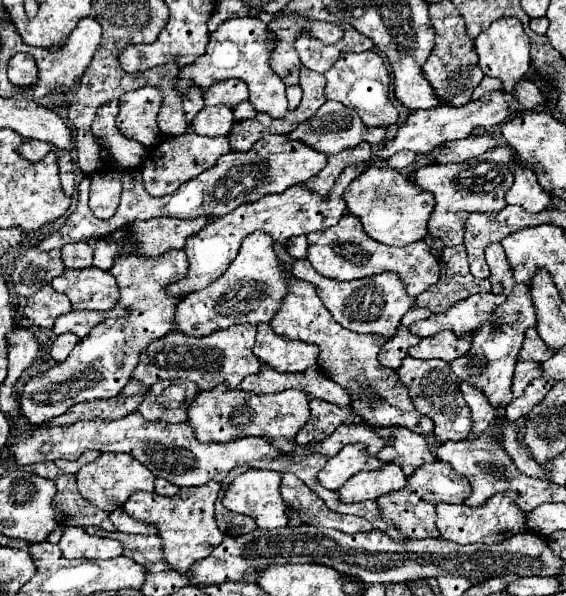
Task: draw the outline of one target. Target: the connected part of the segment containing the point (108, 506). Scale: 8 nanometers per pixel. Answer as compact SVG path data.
M101 453L97 461L83 465L75 473L75 477L77 477L77 487L83 499L87 499L89 503L93 503L95 507L107 513L123 507L123 503L135 491L153 491L153 479L155 479L145 465L141 465L137 459L125 453Z

